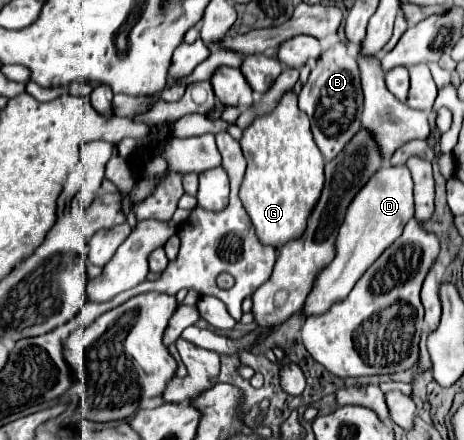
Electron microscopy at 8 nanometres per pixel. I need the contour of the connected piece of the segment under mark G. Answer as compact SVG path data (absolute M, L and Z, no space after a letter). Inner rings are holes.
M288 91L272 113L254 119L254 123L248 129L244 129L240 145L248 161L246 177L240 187L240 201L252 219L256 237L260 239L262 245L272 245L276 249L280 249L288 241L300 239L308 227L308 217L314 211L320 193L324 189L324 157L312 139L308 115L298 109L296 95Z

